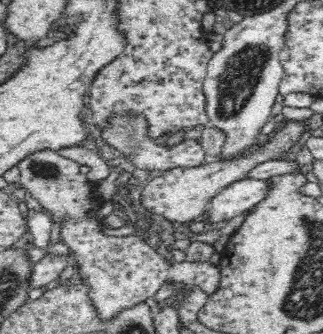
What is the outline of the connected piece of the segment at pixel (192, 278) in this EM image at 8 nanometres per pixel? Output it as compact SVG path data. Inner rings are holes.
M44 147L31 150L26 157L18 161L17 165L20 168L23 187L49 210L52 220L56 221L66 216L61 237L73 251L75 265L79 273L85 277L84 282L92 285L93 304L97 305L106 318L110 318L112 313L118 313L118 310L128 305L149 301L165 281L184 285L186 290L200 287L208 298L218 293L221 286L221 271L217 265L209 261L194 263L168 261L139 235L117 237L100 233L102 224L92 217L102 201L93 185L88 183L85 169L76 161L60 155L56 149Z

